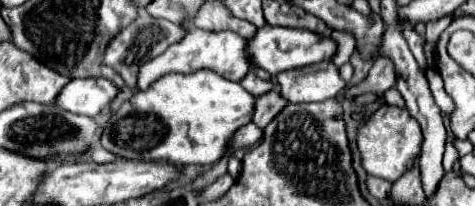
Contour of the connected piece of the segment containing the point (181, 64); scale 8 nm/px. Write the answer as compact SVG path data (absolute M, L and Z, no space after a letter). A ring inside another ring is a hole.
M191 29L179 43L169 45L167 51L163 51L153 61L145 63L139 71L139 89L147 89L153 81L167 73L193 73L199 69L213 69L215 73L223 75L229 81L241 81L251 65L247 59L247 39L239 37L233 31L203 31L203 29Z

